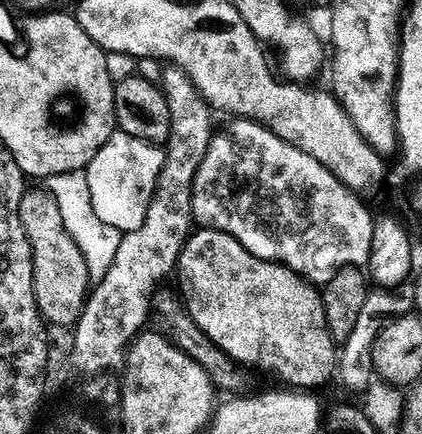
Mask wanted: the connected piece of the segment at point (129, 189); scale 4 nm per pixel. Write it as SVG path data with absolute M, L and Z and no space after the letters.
M120 130L113 131L83 170L87 190L91 190L91 207L95 209L95 215L123 234L143 226L164 157L164 147L143 142L143 138L131 138L131 134Z

